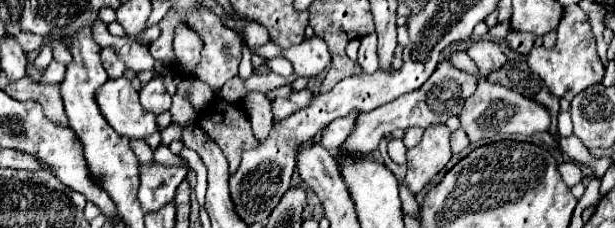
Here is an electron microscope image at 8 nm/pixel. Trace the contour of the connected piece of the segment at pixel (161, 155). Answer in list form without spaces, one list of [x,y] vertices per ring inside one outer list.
[[[159,144],[155,150],[153,150],[153,156],[155,156],[155,160],[157,162],[161,162],[161,164],[177,164],[179,162],[179,158],[177,156],[173,156],[171,154],[171,150],[167,148],[167,146],[163,146],[163,144]]]

